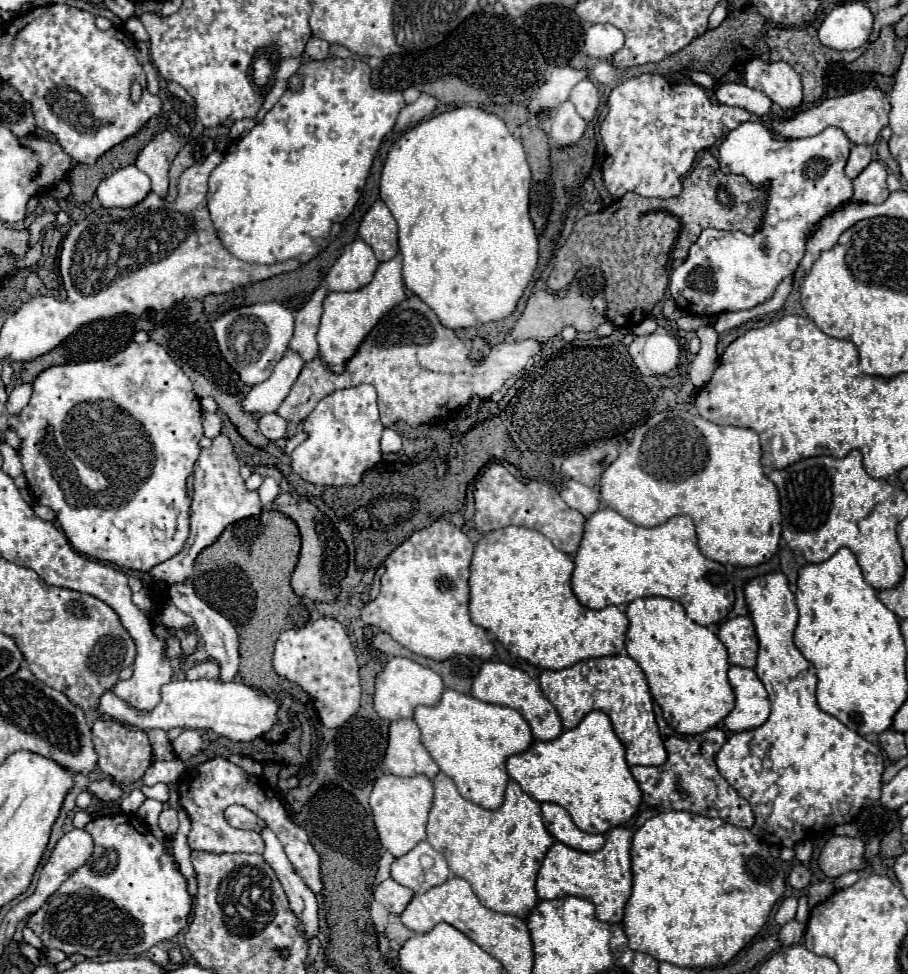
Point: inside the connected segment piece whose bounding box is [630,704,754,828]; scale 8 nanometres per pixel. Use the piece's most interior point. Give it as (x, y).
(690, 781)

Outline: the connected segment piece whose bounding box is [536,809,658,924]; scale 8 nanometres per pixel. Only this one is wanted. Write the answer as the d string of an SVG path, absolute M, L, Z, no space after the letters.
M650 809L640 813L637 821L631 827L619 826L614 828L602 850L598 852L580 852L562 842L554 842L546 852L542 866L536 878L536 894L542 900L554 900L564 896L580 896L590 900L596 906L596 916L602 922L618 924L624 918L624 904L632 892L632 870L630 870L630 846L632 846L632 832L642 826L646 820L656 816L657 809Z

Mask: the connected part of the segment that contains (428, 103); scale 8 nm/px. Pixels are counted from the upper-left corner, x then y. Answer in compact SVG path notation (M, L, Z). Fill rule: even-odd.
M420 94L420 98L418 98L414 104L408 104L408 106L398 114L394 132L402 132L402 130L408 128L410 124L422 122L424 118L428 118L428 116L434 112L436 104L438 104L436 98L432 98L432 96L428 96L428 94Z

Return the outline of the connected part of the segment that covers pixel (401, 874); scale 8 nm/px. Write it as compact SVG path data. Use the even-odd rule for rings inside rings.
M426 840L418 842L408 854L396 858L392 864L392 878L398 884L412 888L416 894L444 884L448 874L446 860ZM426 858L430 858L430 866L426 866Z

